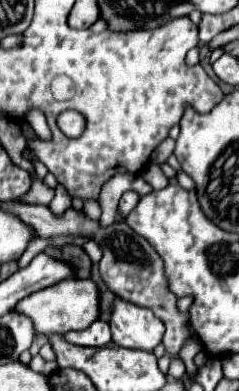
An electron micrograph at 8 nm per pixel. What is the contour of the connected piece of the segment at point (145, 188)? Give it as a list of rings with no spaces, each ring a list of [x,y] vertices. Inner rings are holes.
[[[115,173],[99,193],[99,205],[101,205],[101,227],[108,227],[113,224],[117,217],[117,203],[125,191],[137,191],[139,195],[147,195],[151,191],[151,185],[143,181],[141,175],[133,173]]]

